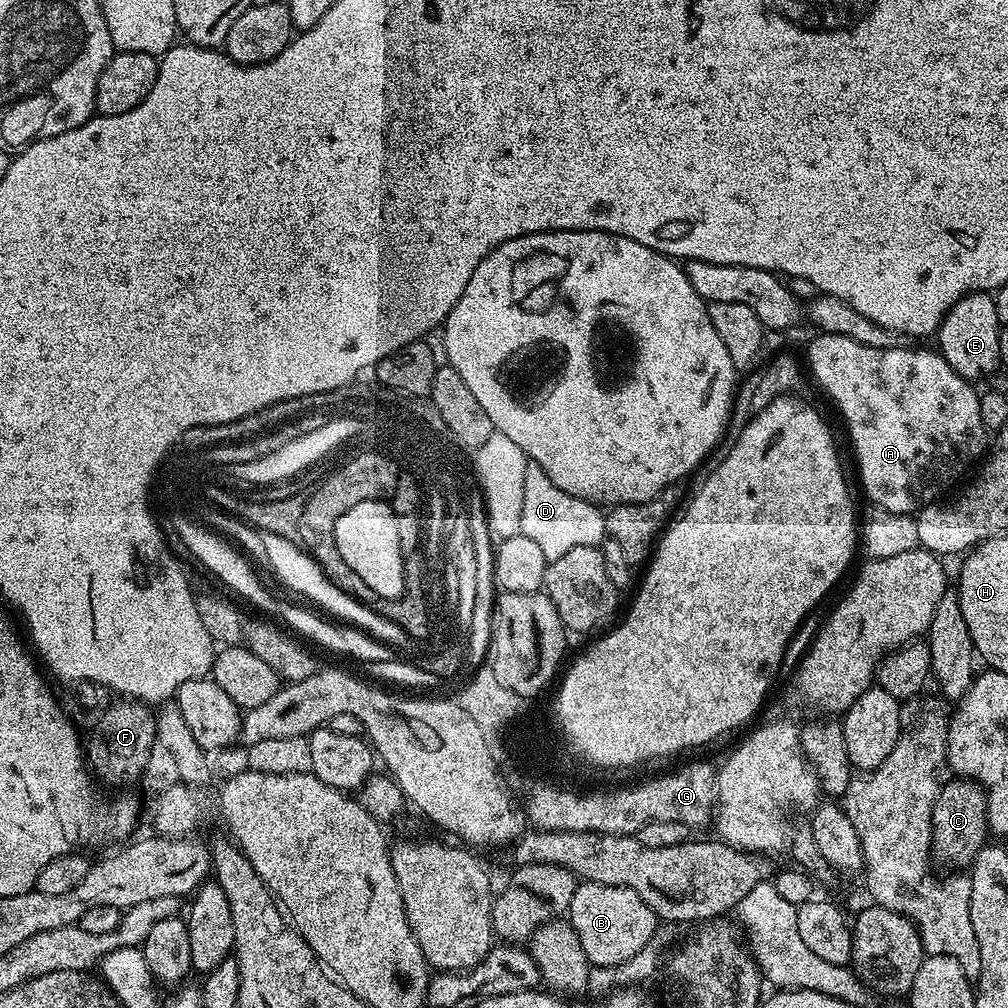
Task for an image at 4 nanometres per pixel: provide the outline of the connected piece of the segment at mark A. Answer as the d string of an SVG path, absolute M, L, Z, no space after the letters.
M825 332L809 342L806 368L810 376L812 371L817 386L836 403L852 439L860 484L877 509L919 513L921 508L939 501L940 495L985 451L986 431L979 413L978 392L948 365L939 351L915 346L878 350Z

